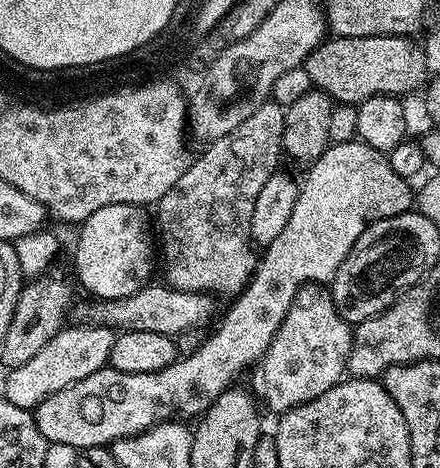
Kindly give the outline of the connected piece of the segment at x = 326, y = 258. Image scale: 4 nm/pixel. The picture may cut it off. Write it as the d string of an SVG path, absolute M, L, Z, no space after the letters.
M357 138L332 143L306 170L307 179L302 179L289 224L285 224L285 228L281 228L281 236L277 236L277 240L273 240L262 251L251 281L232 301L235 303L227 315L218 319L219 327L192 354L184 353L176 362L157 372L121 372L104 368L93 372L93 376L85 376L85 380L71 382L69 388L61 388L61 392L49 396L33 411L37 428L41 428L41 436L45 436L48 443L73 444L79 450L94 446L110 447L112 442L131 438L162 422L198 419L215 403L217 396L238 383L235 381L246 366L254 362L255 365L262 363L263 355L269 344L273 344L273 336L277 336L277 330L281 328L299 289L308 284L330 283L336 269L344 262L368 224L377 219L406 214L415 202L415 192L410 188L410 181L393 171L387 154L370 148Z

